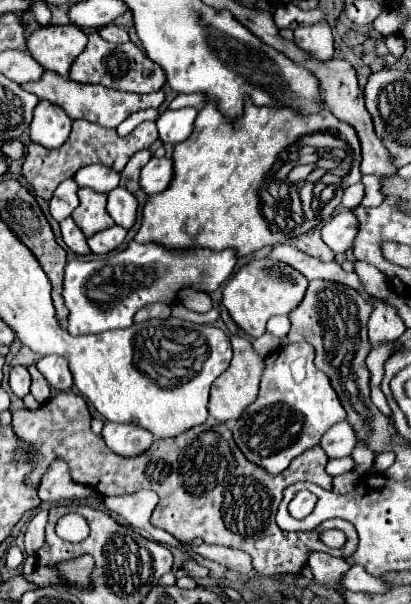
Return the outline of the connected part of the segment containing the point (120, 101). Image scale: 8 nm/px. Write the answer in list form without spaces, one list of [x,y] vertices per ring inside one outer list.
[[[45,71],[41,75],[41,81],[29,81],[21,85],[29,93],[35,93],[39,99],[53,101],[69,113],[71,119],[87,119],[93,123],[99,123],[103,127],[117,127],[125,117],[129,117],[135,111],[149,109],[149,107],[159,107],[165,101],[165,91],[159,89],[155,93],[147,95],[137,95],[137,93],[127,93],[127,91],[117,91],[117,89],[107,89],[103,85],[87,85],[87,83],[75,83],[67,77],[61,77],[57,73]]]

